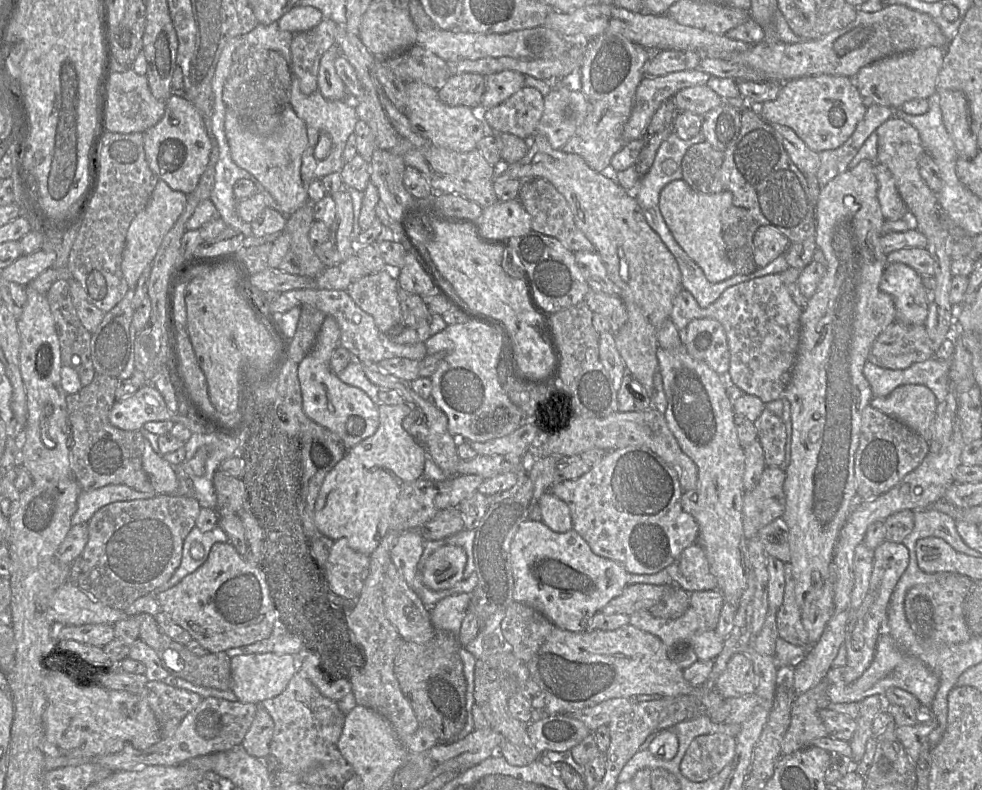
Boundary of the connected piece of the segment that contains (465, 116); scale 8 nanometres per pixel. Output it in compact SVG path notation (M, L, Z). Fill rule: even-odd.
M406 82L406 113L413 130L434 146L456 152L471 152L489 133L494 133L482 116L482 111L466 106L449 106L442 102L438 90L420 83Z

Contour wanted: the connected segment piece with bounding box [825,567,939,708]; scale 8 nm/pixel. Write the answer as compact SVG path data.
M906 571L901 576L898 584L892 594L889 603L887 617L885 621L885 630L878 637L873 661L865 672L854 682L846 684L843 680L843 667L832 666L825 679L828 682L828 697L830 703L857 702L873 696L883 694L891 687L903 689L914 695L921 705L930 708L936 692L939 688L939 677L932 671L921 659L905 653L898 645L894 635L896 618L901 617L901 608L904 608L905 596L911 589L915 579L911 579L911 571Z

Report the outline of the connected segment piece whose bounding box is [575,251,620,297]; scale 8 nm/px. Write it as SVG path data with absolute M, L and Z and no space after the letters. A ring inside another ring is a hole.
M575 252L576 263L591 290L619 296L619 288L609 279L605 264L597 252Z

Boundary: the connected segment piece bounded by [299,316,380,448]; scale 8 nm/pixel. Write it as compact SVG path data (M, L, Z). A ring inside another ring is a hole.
M327 316L321 326L312 351L299 363L299 379L305 415L337 434L346 448L351 448L377 431L380 425L378 405L361 389L342 382L330 368L333 352L340 346L340 328L336 320Z

